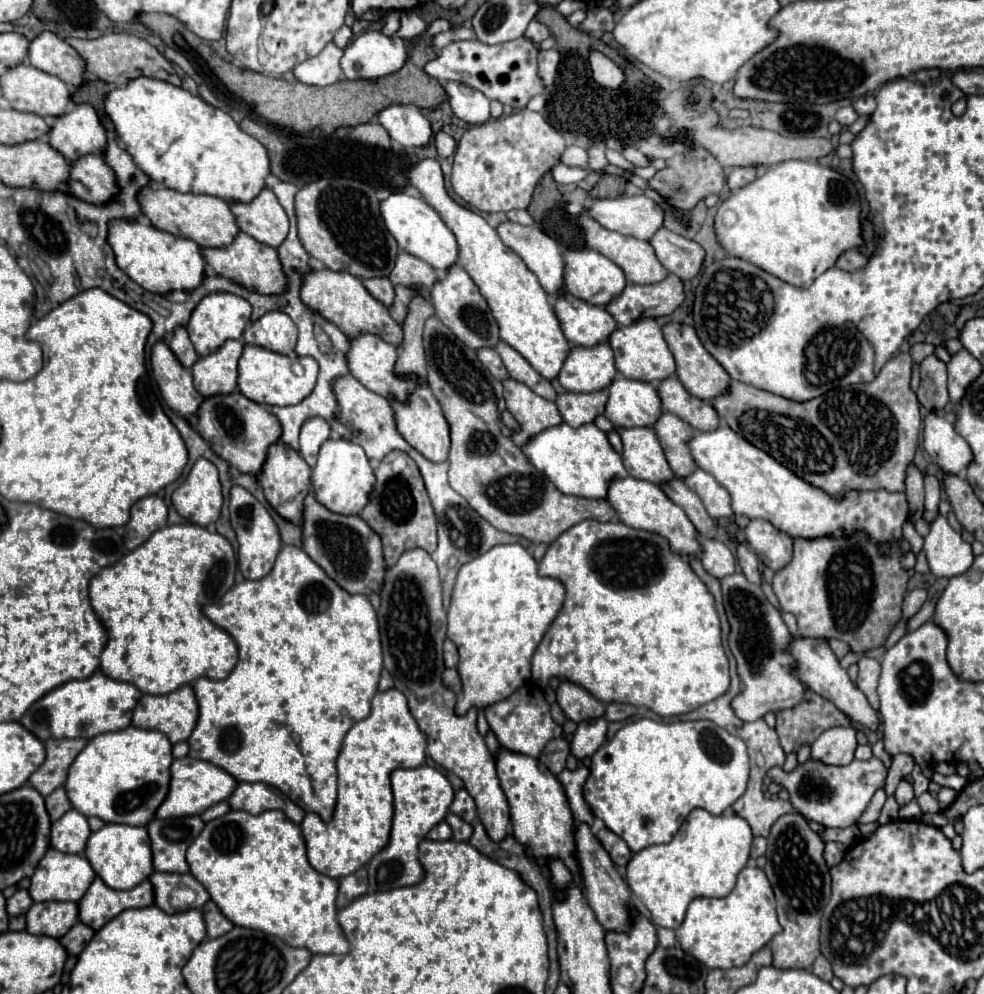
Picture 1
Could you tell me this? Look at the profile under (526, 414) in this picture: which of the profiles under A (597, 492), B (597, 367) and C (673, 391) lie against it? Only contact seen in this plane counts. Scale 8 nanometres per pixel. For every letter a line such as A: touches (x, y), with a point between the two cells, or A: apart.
A: touches (540, 433)
B: apart
C: apart

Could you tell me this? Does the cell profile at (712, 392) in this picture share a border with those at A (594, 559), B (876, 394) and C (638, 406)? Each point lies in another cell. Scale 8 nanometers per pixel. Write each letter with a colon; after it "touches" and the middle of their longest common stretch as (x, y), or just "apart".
A: apart
B: touches (724, 394)
C: apart

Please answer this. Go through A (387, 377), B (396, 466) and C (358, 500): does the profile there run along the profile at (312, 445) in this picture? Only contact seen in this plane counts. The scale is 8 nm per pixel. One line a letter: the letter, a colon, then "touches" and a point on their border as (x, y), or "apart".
A: apart
B: apart
C: touches (317, 453)

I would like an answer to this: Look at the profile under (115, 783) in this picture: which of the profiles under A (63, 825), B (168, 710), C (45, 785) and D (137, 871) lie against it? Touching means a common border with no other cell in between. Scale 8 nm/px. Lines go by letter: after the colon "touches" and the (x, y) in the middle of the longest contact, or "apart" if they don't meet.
A: touches (79, 812)
B: touches (155, 730)
C: touches (72, 762)
D: touches (125, 823)

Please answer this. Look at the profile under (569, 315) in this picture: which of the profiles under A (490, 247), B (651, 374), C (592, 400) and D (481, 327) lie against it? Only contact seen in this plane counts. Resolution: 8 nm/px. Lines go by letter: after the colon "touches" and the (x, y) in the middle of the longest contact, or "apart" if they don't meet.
A: touches (560, 324)
B: touches (612, 333)
C: apart
D: apart

